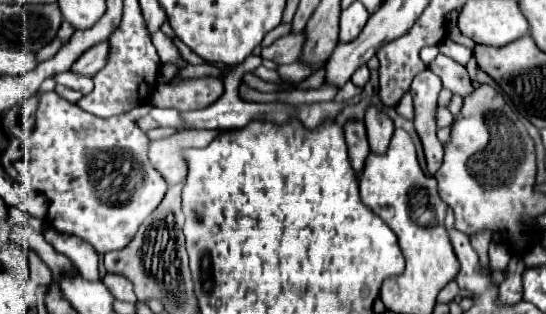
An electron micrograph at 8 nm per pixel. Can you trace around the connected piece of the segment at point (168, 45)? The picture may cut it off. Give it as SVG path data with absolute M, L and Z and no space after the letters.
M156 31L152 35L152 43L154 43L154 47L156 47L162 63L176 63L178 67L186 67L186 63L182 61L176 45L172 43L172 39L168 35L164 35L162 31Z

